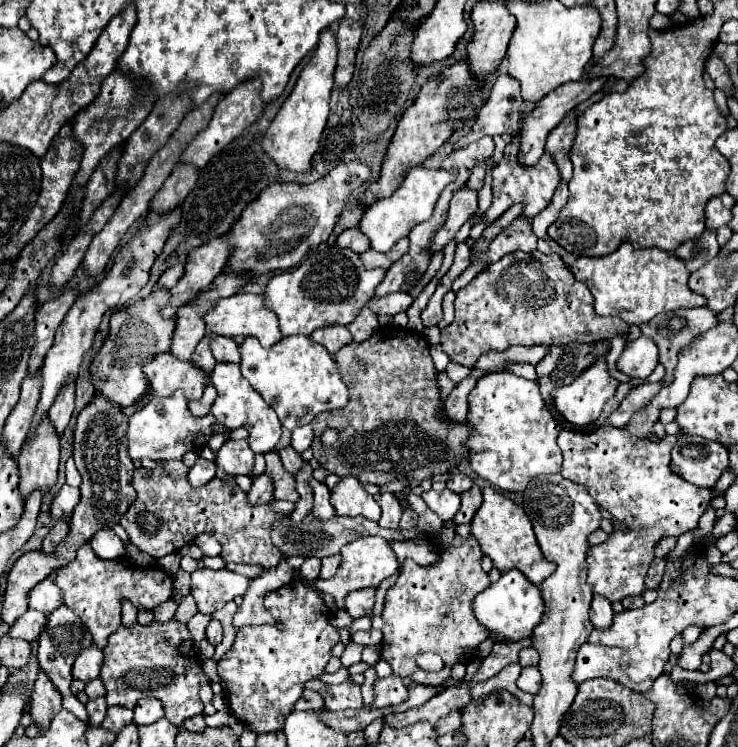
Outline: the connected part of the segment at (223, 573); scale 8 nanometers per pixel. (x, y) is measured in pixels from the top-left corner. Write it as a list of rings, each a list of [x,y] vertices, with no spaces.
[[[201,567],[191,575],[191,593],[201,613],[213,613],[237,595],[245,595],[249,589],[249,577],[231,573],[227,569],[213,571]]]

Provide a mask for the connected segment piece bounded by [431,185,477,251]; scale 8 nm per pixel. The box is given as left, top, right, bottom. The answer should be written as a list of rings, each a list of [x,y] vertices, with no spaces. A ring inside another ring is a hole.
[[[463,185],[449,203],[447,221],[445,221],[443,229],[439,229],[439,233],[435,233],[435,245],[431,245],[431,251],[443,249],[455,237],[455,233],[467,221],[467,217],[471,217],[471,213],[475,213],[475,211],[477,211],[477,191]]]

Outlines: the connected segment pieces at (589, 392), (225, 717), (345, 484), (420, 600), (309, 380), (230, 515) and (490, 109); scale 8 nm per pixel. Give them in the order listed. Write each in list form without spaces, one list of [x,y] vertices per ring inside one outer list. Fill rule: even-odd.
[[[605,359],[595,361],[571,385],[559,387],[553,393],[557,411],[573,425],[585,427],[597,421],[609,397],[613,397],[619,381],[607,373]]]
[[[223,709],[211,717],[205,717],[205,719],[207,719],[209,727],[225,727],[225,725],[229,725],[229,717],[231,717],[231,713],[227,709]]]
[[[343,477],[335,489],[331,491],[331,503],[337,515],[343,517],[365,517],[371,521],[379,521],[381,509],[377,501],[363,489],[355,477]]]
[[[455,537],[453,545],[441,551],[433,565],[421,567],[411,559],[401,565],[401,575],[387,591],[381,615],[385,621],[381,657],[391,663],[393,673],[411,677],[421,685],[443,685],[449,679],[449,669],[459,661],[465,663],[477,651],[479,643],[489,637],[487,627],[481,625],[473,613],[475,595],[491,583],[489,575],[481,569],[481,557],[483,553],[475,537]],[[425,651],[443,655],[445,669],[431,673],[417,667],[415,657]]]
[[[247,337],[239,345],[239,351],[243,377],[253,385],[253,389],[257,389],[265,403],[275,409],[281,425],[289,431],[311,423],[311,419],[323,411],[343,409],[349,403],[349,389],[341,379],[333,355],[311,337],[285,337],[269,349],[261,347],[259,339]]]
[[[159,461],[153,471],[145,467],[135,469],[133,487],[137,499],[119,521],[131,537],[131,543],[139,551],[161,559],[187,545],[187,539],[209,533],[221,543],[221,557],[227,563],[247,563],[265,569],[275,567],[281,559],[281,551],[271,541],[271,527],[275,521],[285,519],[285,515],[275,513],[271,501],[265,505],[251,505],[237,485],[219,477],[203,487],[193,487],[187,473],[189,467],[185,467],[183,461]]]
[[[499,75],[489,101],[479,111],[479,117],[471,129],[471,133],[461,139],[455,147],[463,147],[471,141],[481,139],[483,135],[503,135],[503,133],[517,133],[521,129],[519,119],[519,105],[521,105],[521,89],[519,81],[511,75]]]

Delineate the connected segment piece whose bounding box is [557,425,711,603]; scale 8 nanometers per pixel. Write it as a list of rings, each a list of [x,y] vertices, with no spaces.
[[[603,425],[593,433],[561,431],[557,445],[563,453],[561,475],[587,485],[591,497],[613,515],[615,529],[609,539],[591,547],[587,553],[587,583],[593,593],[607,597],[611,603],[643,595],[645,573],[655,558],[657,541],[695,529],[709,507],[711,489],[699,489],[669,469],[669,435],[659,445],[649,445],[649,441],[627,437],[625,429]]]

